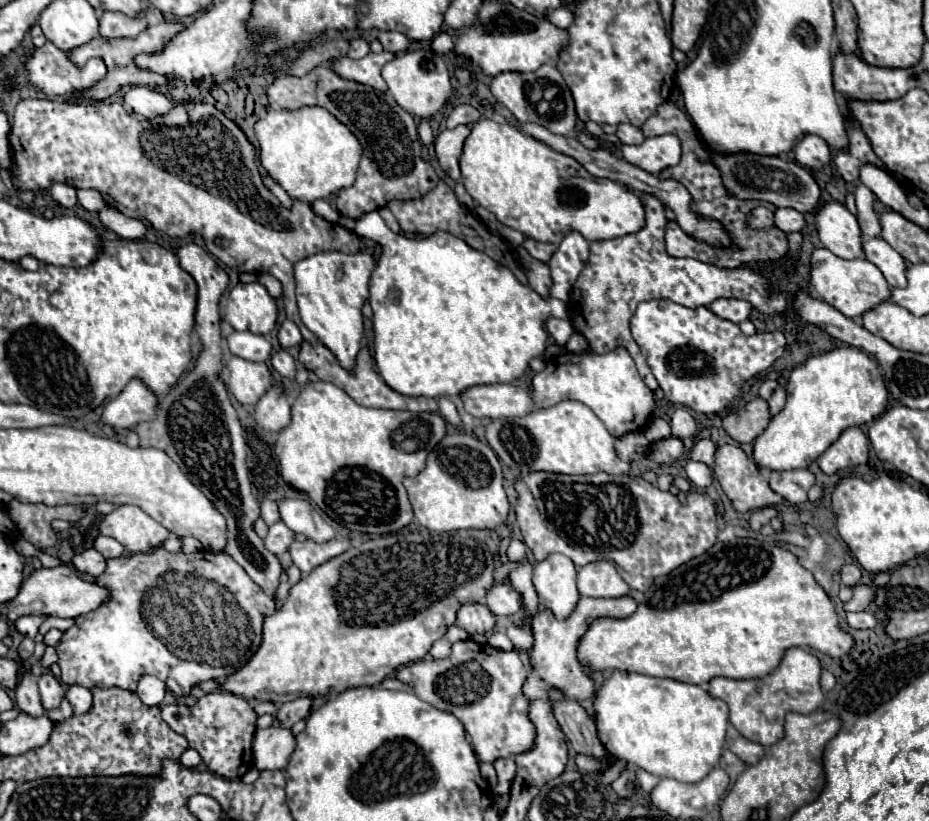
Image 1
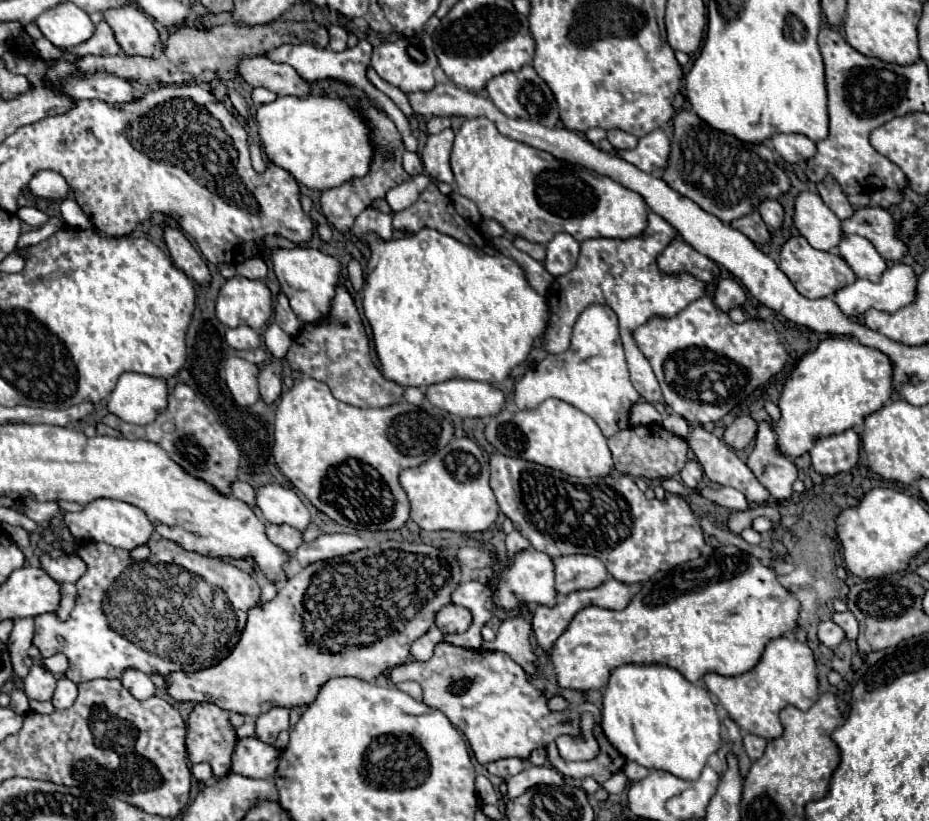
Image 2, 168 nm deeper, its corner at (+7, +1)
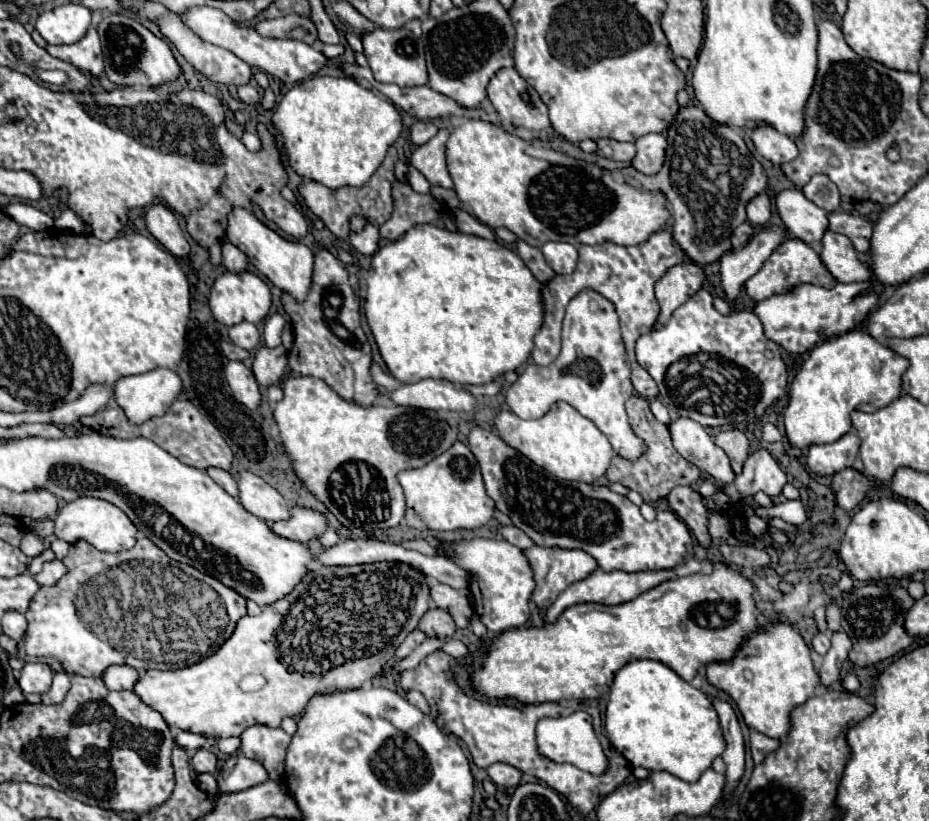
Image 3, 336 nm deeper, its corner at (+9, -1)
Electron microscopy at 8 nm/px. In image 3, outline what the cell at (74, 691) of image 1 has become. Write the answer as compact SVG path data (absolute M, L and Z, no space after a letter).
M65 671L55 673L51 689L41 697L43 703L45 703L45 705L59 705L59 703L63 703L69 687L71 687L71 685L69 685L69 675L67 675Z

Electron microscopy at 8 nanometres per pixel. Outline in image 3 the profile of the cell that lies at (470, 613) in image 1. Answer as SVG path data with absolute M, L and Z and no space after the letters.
M431 607L431 609L423 615L423 619L421 619L421 623L419 623L419 629L425 631L427 637L447 639L447 637L451 637L451 635L455 633L457 625L455 625L453 617L451 617L447 611L443 611L443 609L439 609L439 607Z

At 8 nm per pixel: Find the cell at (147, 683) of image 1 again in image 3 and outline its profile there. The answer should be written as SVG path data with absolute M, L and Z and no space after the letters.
M113 665L105 671L103 681L111 691L123 691L123 689L133 689L135 683L139 681L139 673L133 667L127 665Z

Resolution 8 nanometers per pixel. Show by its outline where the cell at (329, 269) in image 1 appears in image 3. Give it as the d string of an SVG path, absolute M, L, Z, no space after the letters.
M233 209L229 215L229 227L225 241L237 245L249 261L263 273L275 287L291 295L297 303L303 303L311 289L311 275L313 275L313 251L303 243L293 243L279 237L275 231L265 227L257 217L247 209Z

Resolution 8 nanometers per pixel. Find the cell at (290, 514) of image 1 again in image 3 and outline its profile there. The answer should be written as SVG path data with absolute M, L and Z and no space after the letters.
M241 473L239 481L239 501L251 511L255 517L263 521L283 521L291 517L291 507L285 497L273 489L267 481L263 481L255 473Z

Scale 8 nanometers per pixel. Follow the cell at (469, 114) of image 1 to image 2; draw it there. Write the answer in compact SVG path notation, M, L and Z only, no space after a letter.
M431 117L431 119L427 121L427 133L429 133L429 135L443 131L445 127L451 127L451 121L449 121L447 117Z

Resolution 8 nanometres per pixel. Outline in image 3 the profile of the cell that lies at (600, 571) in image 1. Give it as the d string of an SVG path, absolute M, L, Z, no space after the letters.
M533 545L525 553L537 581L537 589L531 599L541 609L553 605L561 591L565 591L571 583L589 577L597 569L597 561L585 551L563 551L557 547L545 549Z

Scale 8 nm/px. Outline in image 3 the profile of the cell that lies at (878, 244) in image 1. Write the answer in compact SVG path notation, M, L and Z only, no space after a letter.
M827 231L823 237L821 259L833 277L841 283L871 279L871 269L859 259L853 243L845 235Z

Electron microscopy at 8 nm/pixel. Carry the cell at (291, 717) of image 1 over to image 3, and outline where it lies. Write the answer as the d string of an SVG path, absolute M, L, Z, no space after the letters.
M267 725L247 727L239 737L241 737L239 751L247 757L259 759L269 771L269 777L281 781L285 749L291 743L291 737L281 727L267 727Z

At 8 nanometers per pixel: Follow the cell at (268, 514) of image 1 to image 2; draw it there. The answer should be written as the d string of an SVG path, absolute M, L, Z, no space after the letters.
M233 481L231 495L241 499L241 501L245 501L251 507L255 507L255 491L253 491L253 487L249 483L245 483L245 481Z

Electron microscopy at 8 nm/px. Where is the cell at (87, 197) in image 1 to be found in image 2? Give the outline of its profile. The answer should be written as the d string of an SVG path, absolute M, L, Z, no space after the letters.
M39 171L31 177L27 191L43 199L63 199L69 193L67 181L55 171Z

